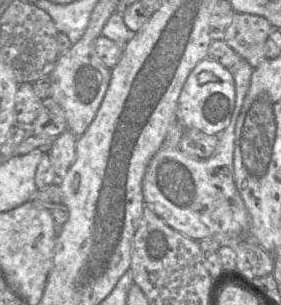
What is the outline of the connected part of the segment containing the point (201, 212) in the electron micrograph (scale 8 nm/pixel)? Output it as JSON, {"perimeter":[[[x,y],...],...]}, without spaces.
{"perimeter":[[[241,58],[238,68],[231,71],[235,80],[235,107],[229,125],[218,135],[218,145],[209,158],[193,158],[184,154],[179,148],[161,147],[146,168],[142,181],[145,205],[149,206],[168,226],[190,239],[201,240],[212,236],[249,236],[250,215],[234,182],[233,156],[236,123],[250,86],[253,70],[254,68]]]}

